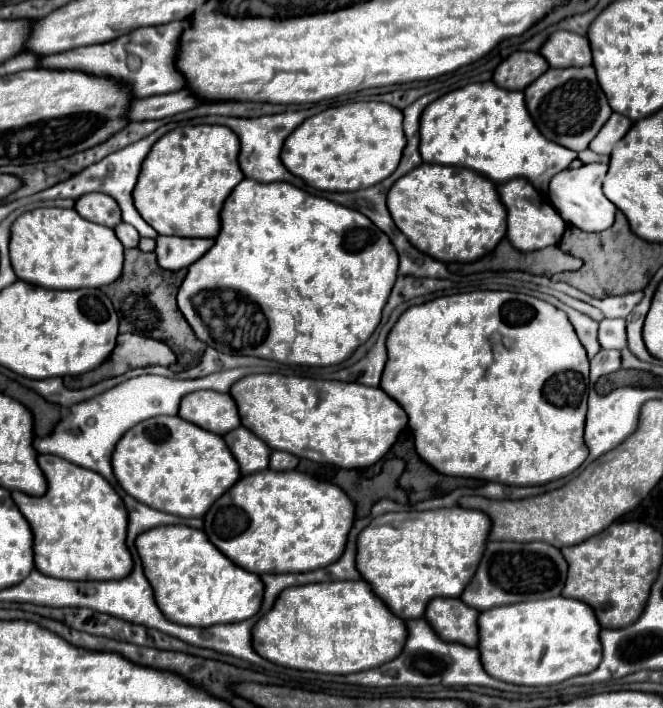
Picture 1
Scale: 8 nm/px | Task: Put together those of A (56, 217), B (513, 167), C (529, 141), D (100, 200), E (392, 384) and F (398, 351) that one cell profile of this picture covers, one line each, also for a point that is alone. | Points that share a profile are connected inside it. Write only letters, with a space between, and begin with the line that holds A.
A
B C
D
E F

